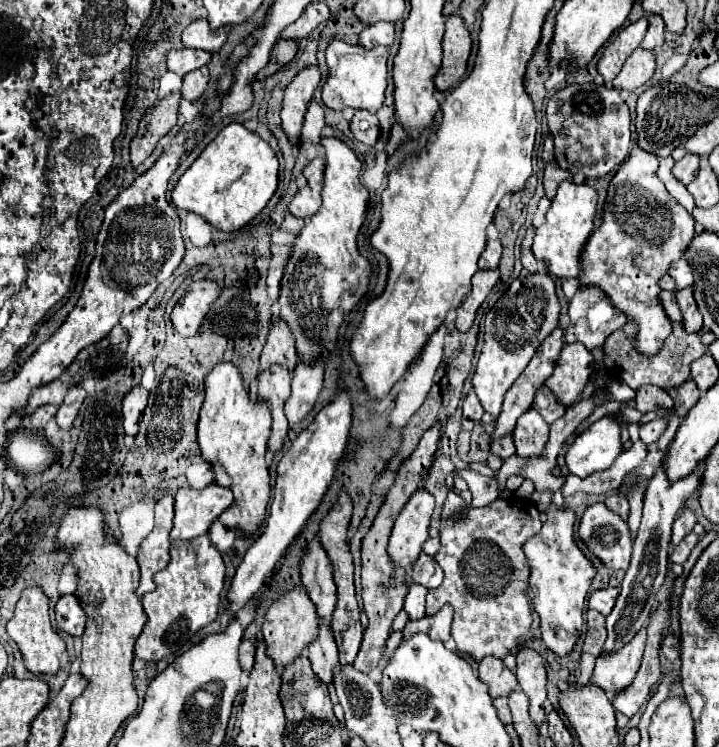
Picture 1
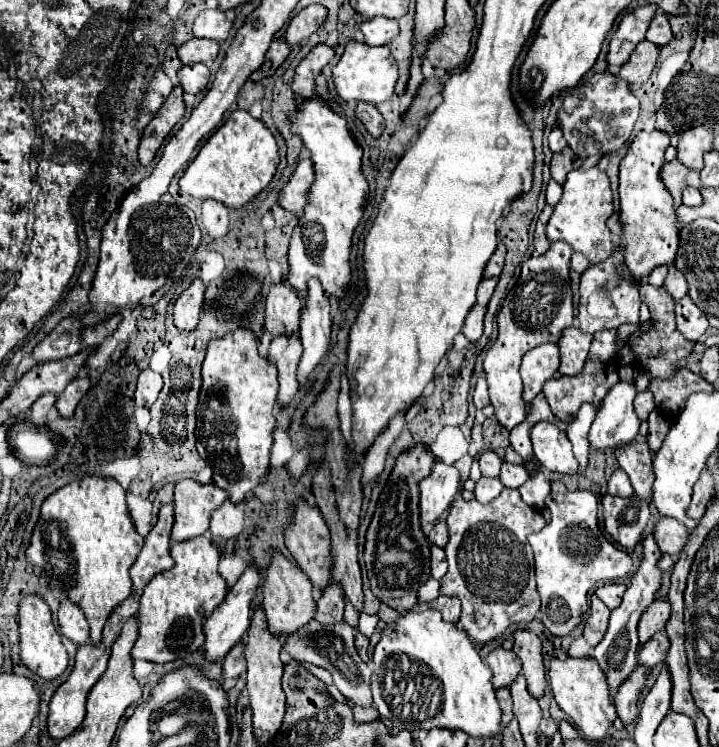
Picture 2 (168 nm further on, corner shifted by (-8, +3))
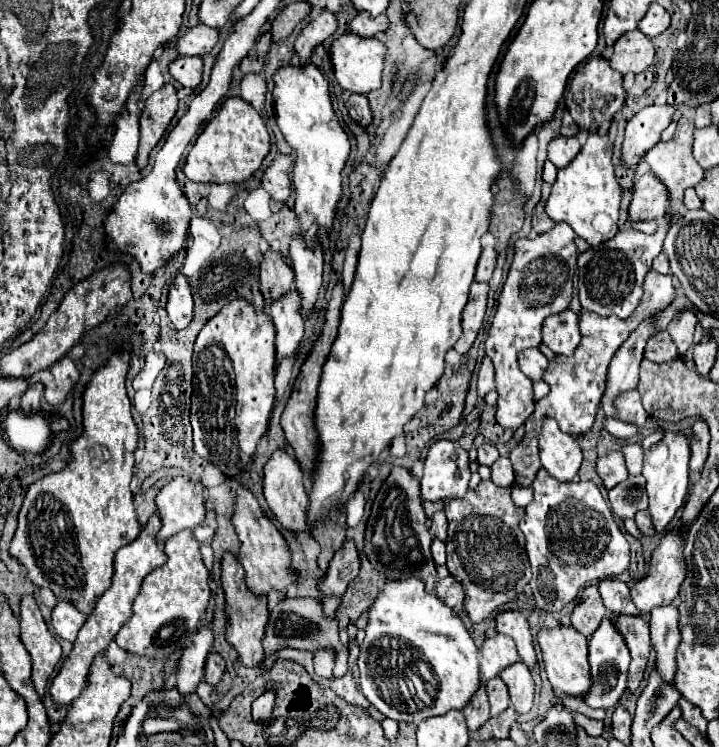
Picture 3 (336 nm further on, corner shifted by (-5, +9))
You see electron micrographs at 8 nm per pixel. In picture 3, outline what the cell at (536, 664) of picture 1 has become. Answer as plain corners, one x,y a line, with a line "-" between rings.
501,612
497,614
497,632
511,636
517,644
517,652
521,662
533,670
537,666
537,656
535,656
535,648
533,648
533,640
531,640
531,632
529,632
529,622
523,614
519,612

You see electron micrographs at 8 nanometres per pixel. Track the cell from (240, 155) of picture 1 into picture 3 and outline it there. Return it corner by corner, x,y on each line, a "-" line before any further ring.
227,98
217,116
203,128
197,142
189,150
183,172
191,182
241,184
259,170
269,154
269,148
271,136
257,110
241,98

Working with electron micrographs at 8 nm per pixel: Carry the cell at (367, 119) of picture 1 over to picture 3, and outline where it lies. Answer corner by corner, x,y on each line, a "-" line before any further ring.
351,94
349,100
345,102
347,110
349,110
349,116
363,128
367,128
373,120
373,112
369,108
369,102
367,102
367,96
363,94

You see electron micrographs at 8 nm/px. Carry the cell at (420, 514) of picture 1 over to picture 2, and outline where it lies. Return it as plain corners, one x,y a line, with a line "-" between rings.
436,462
430,476
420,482
420,522
422,522
422,526
438,520
460,494
462,494
460,472
454,466
448,466
444,462

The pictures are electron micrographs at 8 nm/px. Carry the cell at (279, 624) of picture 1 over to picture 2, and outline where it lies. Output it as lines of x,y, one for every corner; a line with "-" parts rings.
272,550
272,560
270,560
268,568
264,570
262,608
268,618
268,628
272,630
274,636
296,632
298,628
308,624
316,612
316,602
312,598
310,578
296,564
292,564
288,558
284,558
278,550

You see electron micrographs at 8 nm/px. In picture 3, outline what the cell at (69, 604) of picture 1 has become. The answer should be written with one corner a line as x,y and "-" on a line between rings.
59,602
55,608
53,608
53,630
57,636
69,640
69,642
75,642
77,638
77,632
79,628
85,624
87,616
83,612
79,612
73,604
69,602

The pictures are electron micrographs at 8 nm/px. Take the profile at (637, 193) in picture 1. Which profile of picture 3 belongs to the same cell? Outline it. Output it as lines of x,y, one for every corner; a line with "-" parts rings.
669,104
647,106
629,120
621,148
625,168
635,168
637,160
641,160
645,152
649,152
649,148
661,140
661,132
671,124
673,112
675,108

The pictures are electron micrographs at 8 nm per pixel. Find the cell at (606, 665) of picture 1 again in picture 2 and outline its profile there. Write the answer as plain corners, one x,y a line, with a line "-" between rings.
656,598
656,602
652,602
652,606
648,606
648,610
644,610
644,614
640,616
640,626
638,626
640,642
648,642
652,634
656,634
658,630
664,630
670,618
670,612
672,608
668,598

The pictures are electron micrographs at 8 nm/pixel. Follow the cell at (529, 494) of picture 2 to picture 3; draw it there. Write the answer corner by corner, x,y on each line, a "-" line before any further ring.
513,486
513,502
517,506
527,506
531,496
533,496
531,486

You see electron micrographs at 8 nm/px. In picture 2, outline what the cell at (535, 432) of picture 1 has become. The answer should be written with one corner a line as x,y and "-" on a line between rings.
538,422
532,428
534,456
550,472
560,472
564,476
574,476
578,472
578,460
572,454
572,444
556,424

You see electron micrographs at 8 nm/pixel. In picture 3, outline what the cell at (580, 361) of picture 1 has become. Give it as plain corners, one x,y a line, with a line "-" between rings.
571,310
549,316
543,324
543,344
559,356
571,356
579,344
579,316

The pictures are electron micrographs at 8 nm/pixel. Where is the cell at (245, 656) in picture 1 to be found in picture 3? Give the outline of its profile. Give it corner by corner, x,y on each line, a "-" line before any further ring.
211,652
209,658
207,658
207,664
205,664
205,680
211,686
215,686
221,680
223,672
225,672
225,660
223,660
223,656
217,654
217,652

